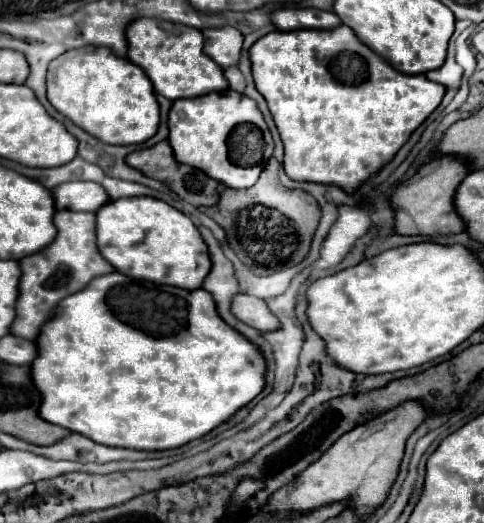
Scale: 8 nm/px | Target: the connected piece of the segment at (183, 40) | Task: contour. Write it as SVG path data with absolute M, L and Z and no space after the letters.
M137 18L133 20L127 30L127 58L141 66L157 94L179 100L179 98L195 98L209 92L221 92L227 88L223 70L203 52L203 34L197 28L173 24L165 20L151 20L151 18Z

